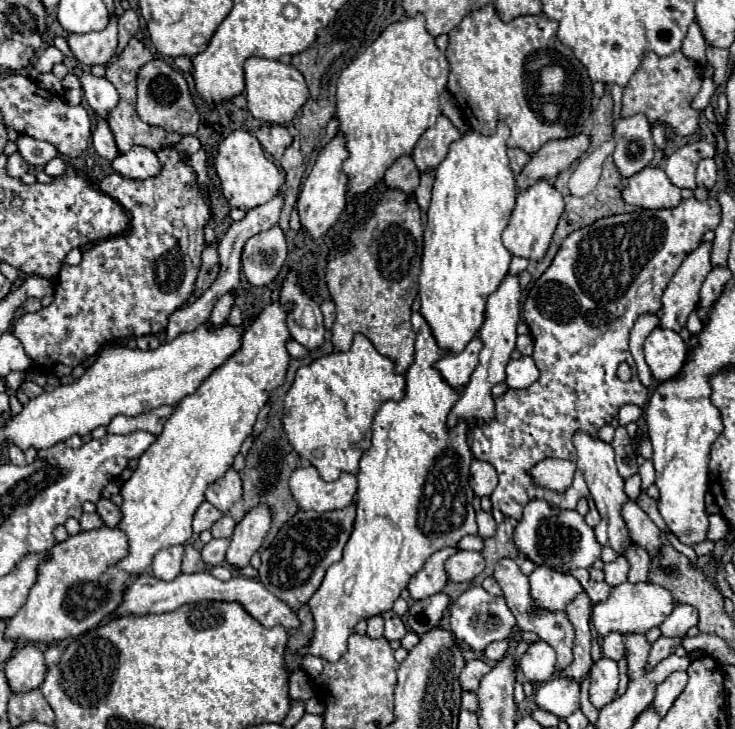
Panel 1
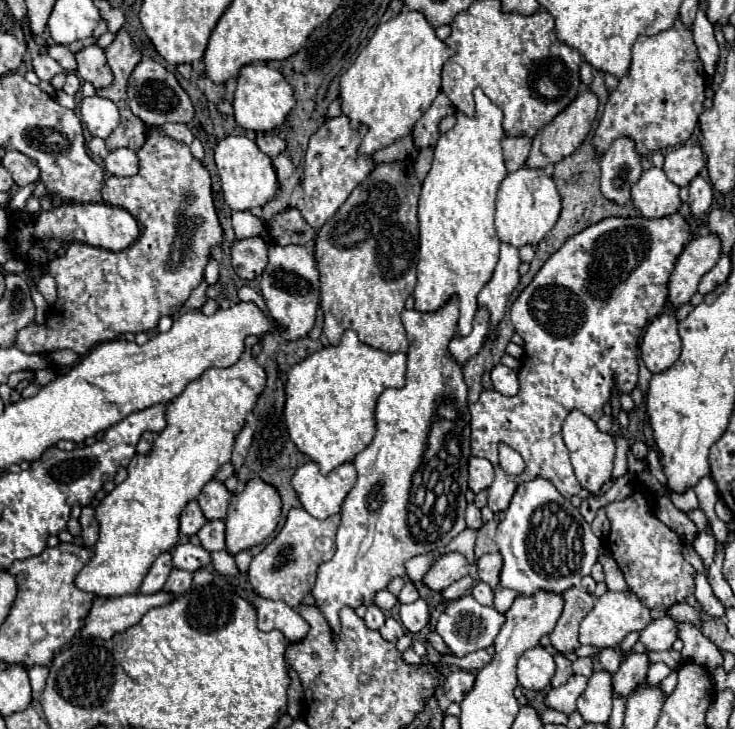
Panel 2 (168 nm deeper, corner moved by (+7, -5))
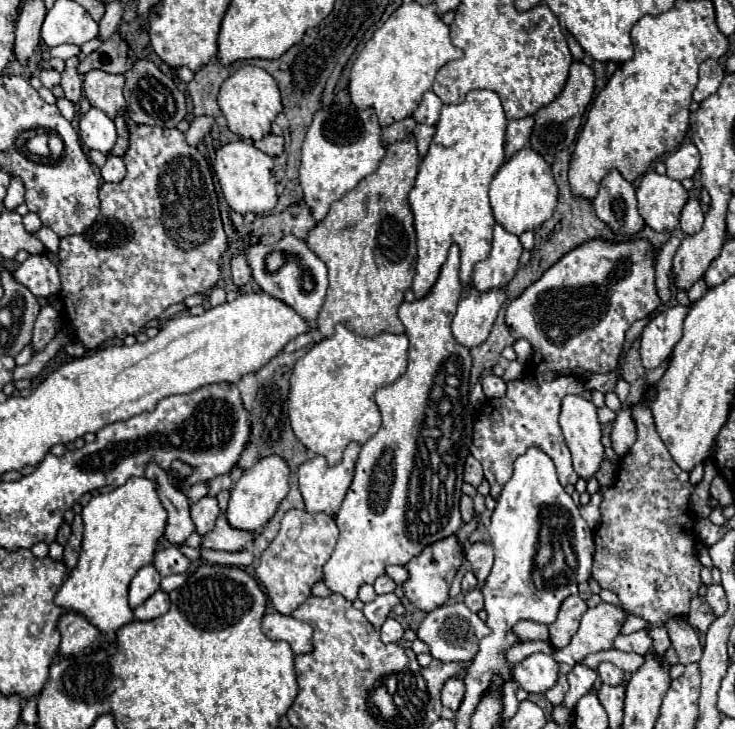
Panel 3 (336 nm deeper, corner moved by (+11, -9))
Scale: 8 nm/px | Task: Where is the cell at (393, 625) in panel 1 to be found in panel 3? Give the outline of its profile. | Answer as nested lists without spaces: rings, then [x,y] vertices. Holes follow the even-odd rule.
[[[387,617],[387,621],[381,625],[381,641],[399,643],[401,639],[403,639],[403,627],[393,617]]]

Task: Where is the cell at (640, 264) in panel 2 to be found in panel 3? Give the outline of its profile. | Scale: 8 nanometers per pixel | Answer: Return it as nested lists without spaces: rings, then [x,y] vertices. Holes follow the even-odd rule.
[[[593,239],[593,241],[589,241],[589,243],[583,243],[581,247],[573,249],[573,251],[567,253],[567,255],[563,255],[549,271],[545,271],[545,275],[543,275],[537,283],[533,283],[531,287],[527,287],[521,297],[517,297],[515,301],[509,303],[507,313],[505,313],[505,321],[507,321],[507,327],[509,327],[511,335],[513,335],[515,339],[527,339],[527,341],[533,345],[533,351],[535,351],[535,353],[533,353],[531,365],[529,365],[531,371],[527,371],[527,375],[525,375],[523,379],[509,381],[509,383],[507,383],[507,393],[505,393],[503,397],[499,397],[499,399],[491,399],[491,401],[485,405],[485,409],[477,415],[477,421],[475,421],[473,443],[471,443],[471,455],[483,465],[485,479],[489,481],[489,485],[491,485],[491,495],[493,495],[495,499],[497,499],[497,495],[501,493],[501,487],[503,487],[503,485],[509,481],[509,477],[511,477],[513,461],[515,461],[519,455],[523,455],[531,445],[541,447],[541,449],[555,461],[557,475],[559,475],[559,481],[561,481],[563,485],[567,485],[567,483],[575,485],[575,483],[577,483],[579,475],[577,475],[577,471],[575,471],[573,465],[571,465],[571,453],[569,453],[569,447],[567,447],[567,443],[565,443],[565,437],[563,437],[561,425],[559,425],[559,411],[561,411],[561,399],[563,399],[565,395],[569,395],[569,393],[579,393],[579,395],[591,399],[591,393],[583,387],[583,381],[581,381],[581,379],[577,379],[577,377],[565,377],[565,375],[555,375],[553,369],[583,367],[583,369],[589,369],[589,371],[595,371],[595,373],[609,373],[611,369],[617,369],[617,367],[619,367],[619,355],[621,355],[621,349],[623,349],[623,343],[625,343],[625,333],[627,333],[627,329],[629,329],[637,319],[643,319],[643,317],[647,317],[649,313],[653,313],[659,305],[661,305],[661,301],[659,301],[659,295],[657,295],[657,289],[655,289],[655,253],[653,253],[651,243],[649,243],[649,241],[643,241],[643,239],[641,239],[641,241],[629,241],[629,243],[611,243],[611,241],[603,241],[603,239]],[[591,291],[595,291],[595,295],[601,295],[601,299],[599,299],[599,301],[601,301],[601,311],[583,311],[585,307],[589,307],[589,303],[585,301],[585,297],[587,297],[587,293],[591,293]]]

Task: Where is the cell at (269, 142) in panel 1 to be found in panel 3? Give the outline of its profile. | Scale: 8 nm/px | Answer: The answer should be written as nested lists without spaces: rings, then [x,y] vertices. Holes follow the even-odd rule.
[[[269,133],[267,137],[259,139],[259,141],[255,143],[255,147],[261,149],[263,153],[271,155],[271,157],[277,157],[277,155],[283,153],[283,137],[281,137],[281,135],[273,135],[273,133]]]

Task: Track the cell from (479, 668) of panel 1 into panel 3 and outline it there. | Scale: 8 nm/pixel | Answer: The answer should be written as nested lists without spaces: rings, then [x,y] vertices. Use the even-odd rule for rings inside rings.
[[[459,677],[449,679],[449,681],[443,685],[443,689],[441,689],[443,707],[449,707],[451,711],[457,711],[459,705],[461,705],[463,695],[465,695],[465,683],[463,683],[463,679],[459,679]]]

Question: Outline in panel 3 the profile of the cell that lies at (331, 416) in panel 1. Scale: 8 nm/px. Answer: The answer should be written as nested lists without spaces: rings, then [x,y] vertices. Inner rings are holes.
[[[337,325],[335,333],[315,343],[301,359],[297,359],[291,373],[289,391],[289,419],[299,441],[313,453],[323,455],[329,465],[337,463],[349,445],[349,441],[365,443],[381,427],[381,413],[375,403],[375,391],[399,379],[407,369],[407,335],[379,333],[375,337],[361,337],[351,333],[347,327]]]

